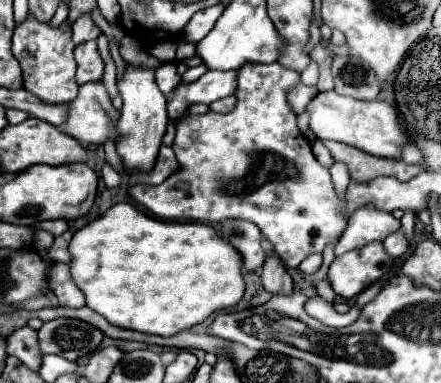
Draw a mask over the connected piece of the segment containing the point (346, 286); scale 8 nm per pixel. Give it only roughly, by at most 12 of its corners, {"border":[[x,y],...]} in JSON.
{"border":[[381,243],[333,259],[327,281],[357,297],[393,267]]}

